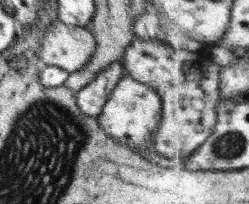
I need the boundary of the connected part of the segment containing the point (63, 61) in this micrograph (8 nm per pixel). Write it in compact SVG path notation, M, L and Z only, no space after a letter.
M58 19L50 24L39 41L40 48L35 55L42 65L59 67L68 75L87 64L96 46L91 32L82 27L68 26Z

